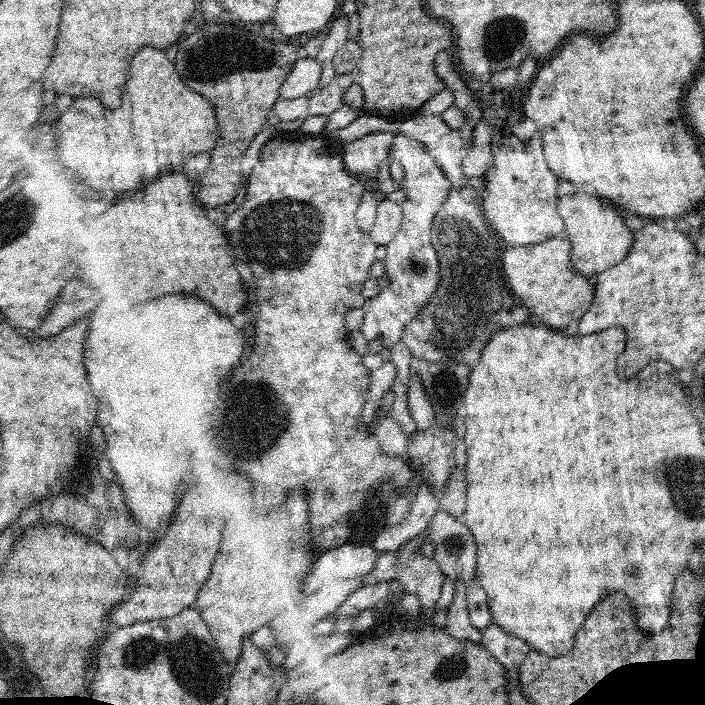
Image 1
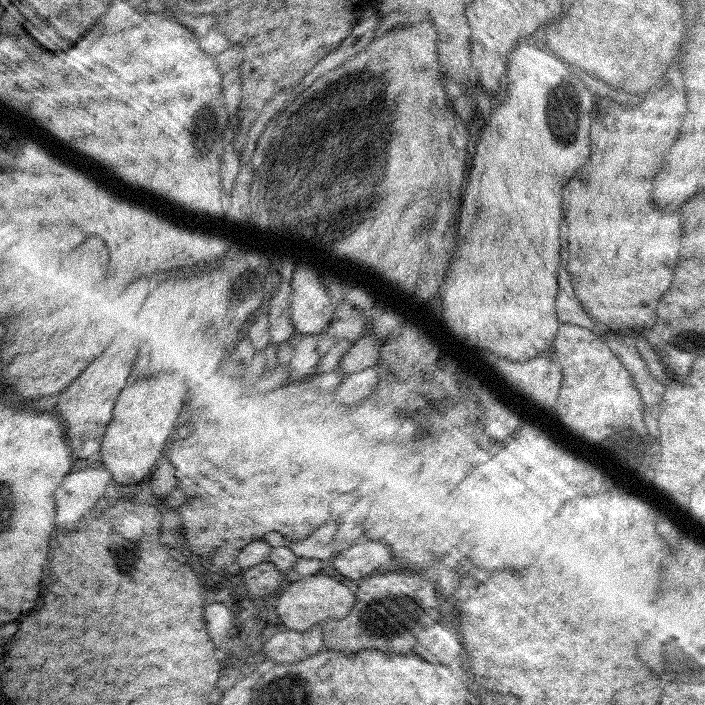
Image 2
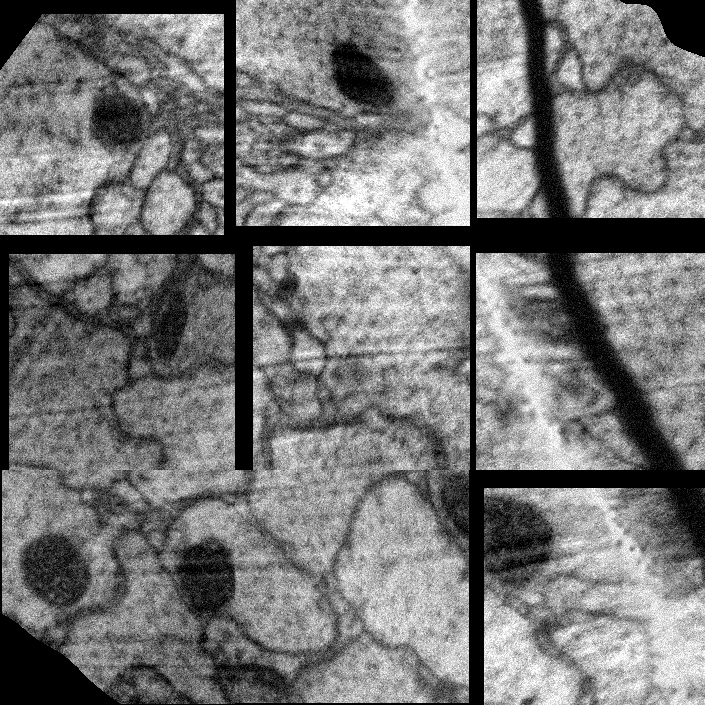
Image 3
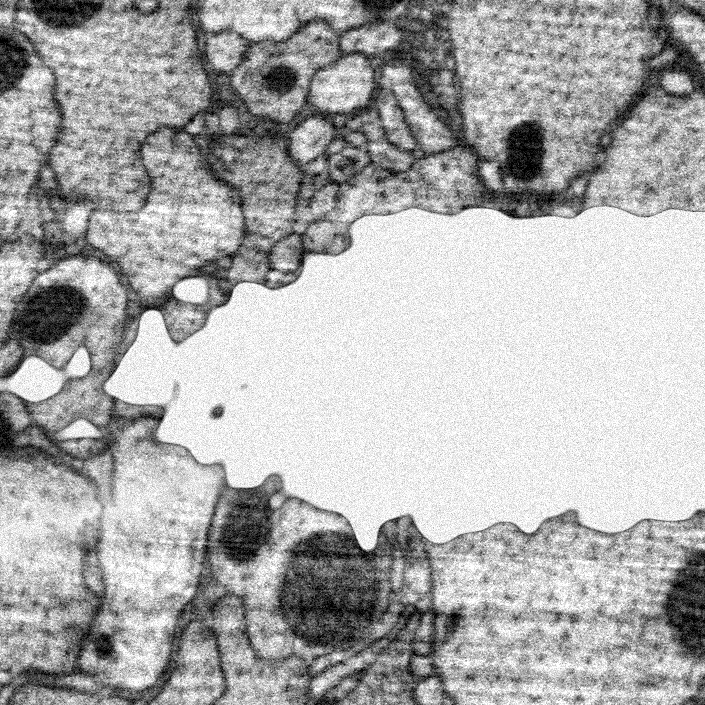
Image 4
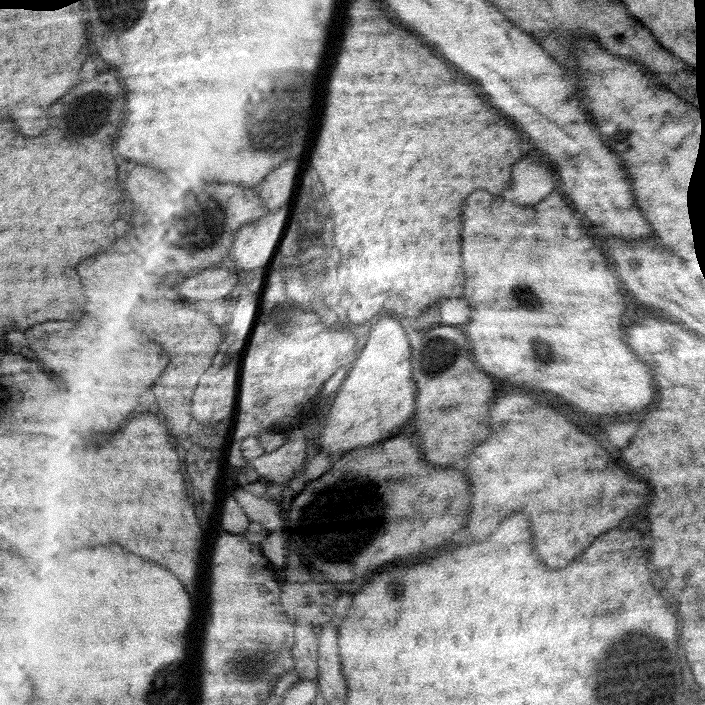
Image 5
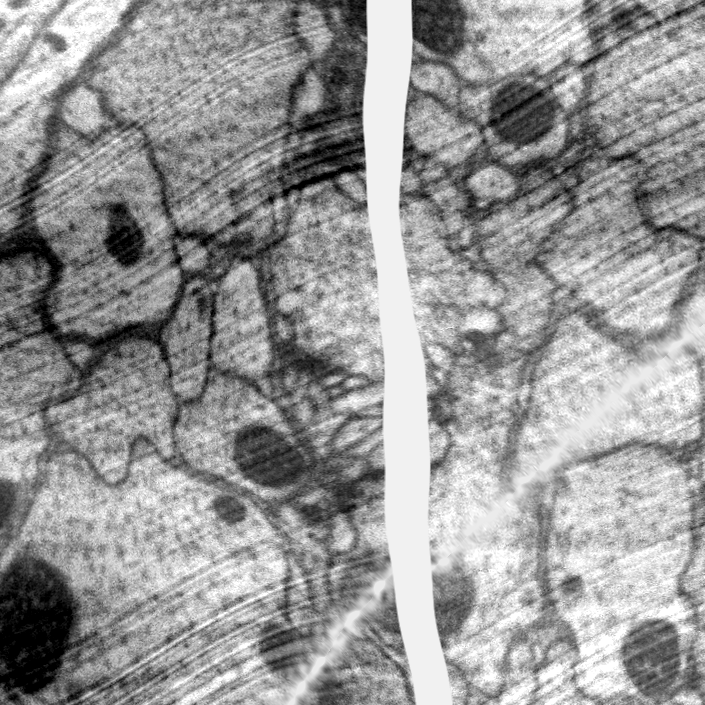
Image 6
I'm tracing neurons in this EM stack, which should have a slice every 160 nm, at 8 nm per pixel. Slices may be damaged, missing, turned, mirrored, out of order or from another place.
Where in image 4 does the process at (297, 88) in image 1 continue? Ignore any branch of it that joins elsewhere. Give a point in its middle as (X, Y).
(308, 141)

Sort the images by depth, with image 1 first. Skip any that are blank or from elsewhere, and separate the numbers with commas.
1, 3, 4, 2, 6, 5

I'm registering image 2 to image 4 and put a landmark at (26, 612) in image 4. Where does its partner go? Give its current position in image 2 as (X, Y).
(615, 189)

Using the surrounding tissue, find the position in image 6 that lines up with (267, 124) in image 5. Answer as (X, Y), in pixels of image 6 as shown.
(452, 44)

